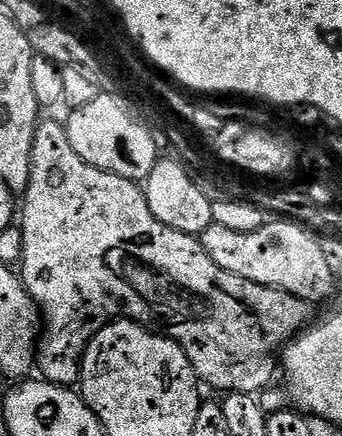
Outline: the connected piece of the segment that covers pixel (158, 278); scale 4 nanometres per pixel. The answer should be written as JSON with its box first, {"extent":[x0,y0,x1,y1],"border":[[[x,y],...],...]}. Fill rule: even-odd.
{"extent":[18,119,313,395],"border":[[[44,119],[37,124],[30,155],[30,183],[28,190],[22,194],[18,228],[22,235],[22,259],[18,266],[18,276],[23,282],[25,291],[32,296],[34,303],[40,309],[42,318],[42,336],[36,350],[35,368],[38,373],[40,369],[39,376],[43,380],[51,381],[54,385],[75,386],[80,380],[80,362],[83,361],[86,347],[92,342],[94,335],[98,331],[102,331],[102,327],[106,327],[111,321],[127,319],[150,323],[155,332],[178,343],[184,354],[190,359],[192,370],[196,373],[197,378],[205,386],[208,384],[212,389],[221,389],[221,394],[224,395],[230,393],[256,395],[271,386],[268,384],[275,379],[276,373],[278,377],[278,354],[284,346],[313,320],[313,306],[309,302],[281,289],[250,283],[250,279],[242,279],[238,275],[230,275],[230,271],[222,271],[222,267],[218,267],[218,263],[214,263],[214,259],[210,259],[210,255],[206,255],[206,251],[193,234],[174,231],[174,227],[166,227],[166,223],[162,223],[154,215],[154,211],[150,211],[150,203],[146,199],[143,188],[137,182],[126,179],[122,175],[114,175],[110,171],[102,171],[98,167],[86,163],[82,159],[82,155],[78,155],[78,151],[74,151],[74,147],[70,147],[68,130],[61,122],[59,125],[56,121]]]}

